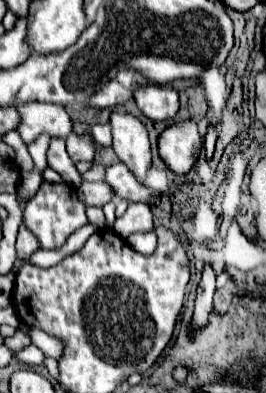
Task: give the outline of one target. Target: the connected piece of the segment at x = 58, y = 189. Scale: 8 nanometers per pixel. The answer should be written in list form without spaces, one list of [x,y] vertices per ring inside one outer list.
[[[42,182],[40,190],[34,194],[34,198],[24,208],[24,224],[32,230],[32,234],[38,238],[42,250],[58,250],[66,244],[68,236],[76,232],[78,228],[88,224],[86,218],[86,206],[78,198],[76,188],[68,184],[50,184]]]

